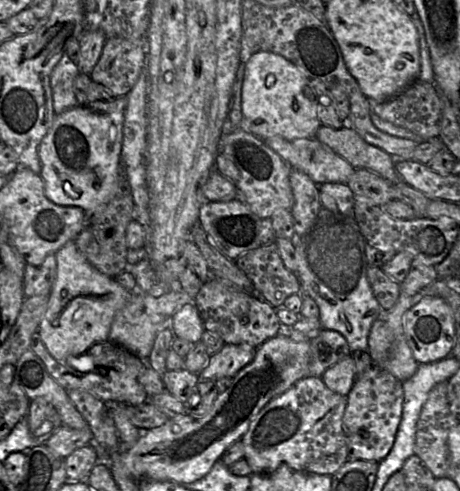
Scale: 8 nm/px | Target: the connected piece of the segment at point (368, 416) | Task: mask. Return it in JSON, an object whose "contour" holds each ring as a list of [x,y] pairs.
{"contour":[[[374,365],[357,376],[346,397],[342,426],[348,460],[382,461],[393,447],[401,422],[404,402],[402,382],[384,368]]]}

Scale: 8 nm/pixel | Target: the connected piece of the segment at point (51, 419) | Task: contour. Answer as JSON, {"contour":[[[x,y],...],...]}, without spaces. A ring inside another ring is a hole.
{"contour":[[[42,397],[30,402],[26,418],[30,433],[41,442],[46,442],[63,426],[61,417],[54,406]]]}

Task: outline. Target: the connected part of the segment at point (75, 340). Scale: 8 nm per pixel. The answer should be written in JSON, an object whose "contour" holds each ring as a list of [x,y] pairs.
{"contour":[[[74,241],[66,242],[56,251],[55,256],[56,276],[47,309],[37,331],[49,353],[63,363],[74,356],[83,354],[94,344],[108,340],[115,315],[132,299],[132,293],[120,286],[115,278],[108,277],[94,268],[80,253]]]}

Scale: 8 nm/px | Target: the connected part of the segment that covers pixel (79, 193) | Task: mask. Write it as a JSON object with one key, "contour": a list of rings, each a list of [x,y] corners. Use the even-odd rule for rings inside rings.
{"contour":[[[127,95],[114,98],[115,111],[100,113],[76,105],[55,115],[42,139],[38,154],[45,196],[60,206],[76,206],[85,212],[107,201],[116,189],[123,141],[124,110]]]}

